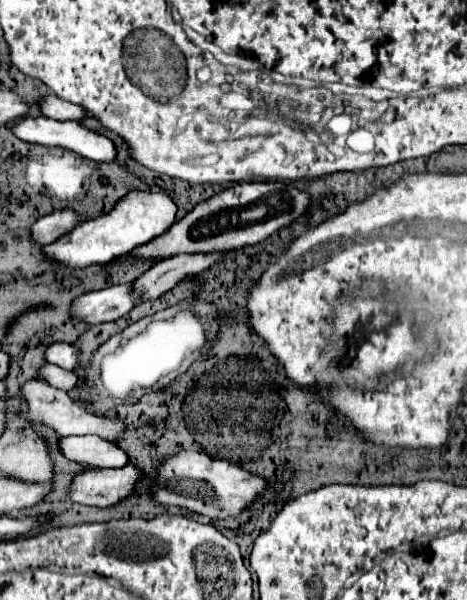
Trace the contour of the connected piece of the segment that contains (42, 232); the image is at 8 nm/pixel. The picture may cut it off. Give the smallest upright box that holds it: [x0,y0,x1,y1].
[31,209,81,245]

